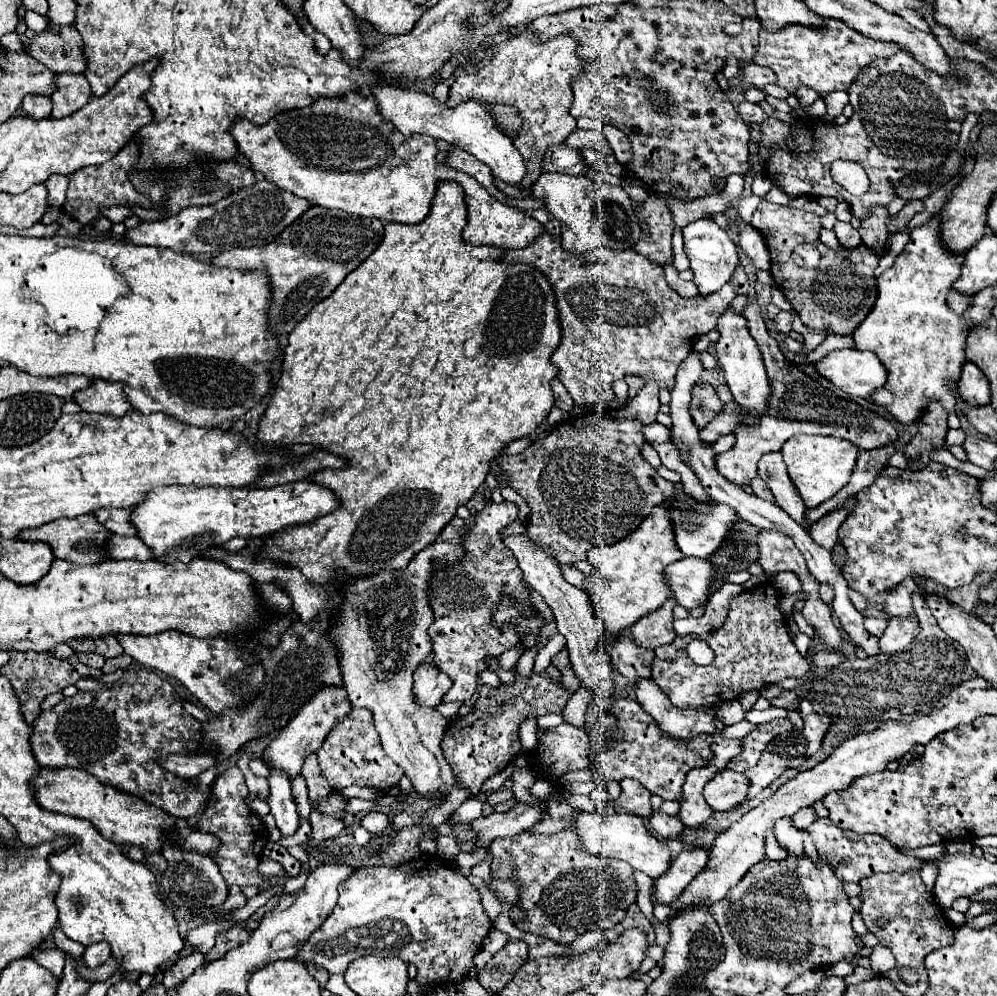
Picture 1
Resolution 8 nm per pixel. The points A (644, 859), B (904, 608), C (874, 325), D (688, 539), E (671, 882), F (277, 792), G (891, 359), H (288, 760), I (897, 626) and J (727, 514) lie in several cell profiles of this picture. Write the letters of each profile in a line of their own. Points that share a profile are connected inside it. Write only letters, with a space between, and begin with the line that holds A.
A
B
C G
D J
E
F
H
I

